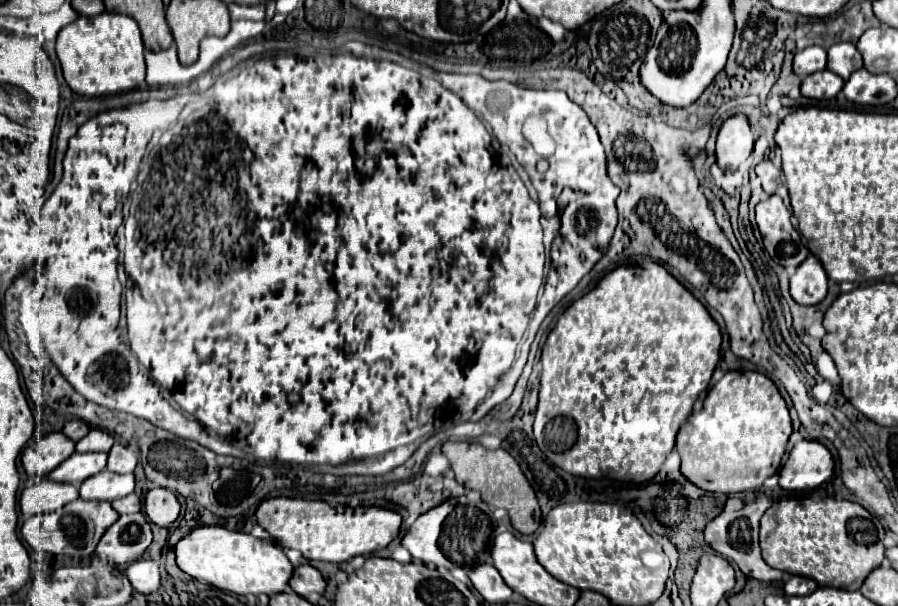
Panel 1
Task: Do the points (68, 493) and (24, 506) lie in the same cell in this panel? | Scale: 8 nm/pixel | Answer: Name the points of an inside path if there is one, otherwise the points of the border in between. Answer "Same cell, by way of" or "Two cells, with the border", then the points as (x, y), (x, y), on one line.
Same cell, by way of (46, 490)

